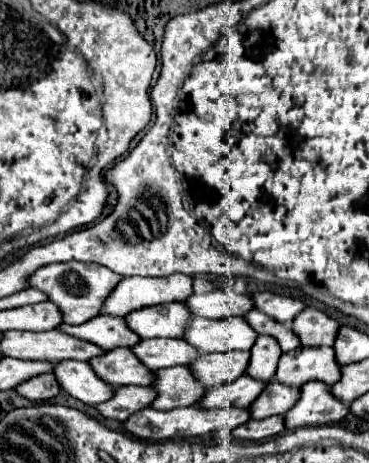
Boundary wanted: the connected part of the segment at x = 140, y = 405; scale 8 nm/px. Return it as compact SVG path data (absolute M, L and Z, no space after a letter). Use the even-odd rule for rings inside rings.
M121 387L115 391L115 397L97 405L99 413L107 419L117 419L117 421L127 421L133 413L149 407L157 397L155 387Z

